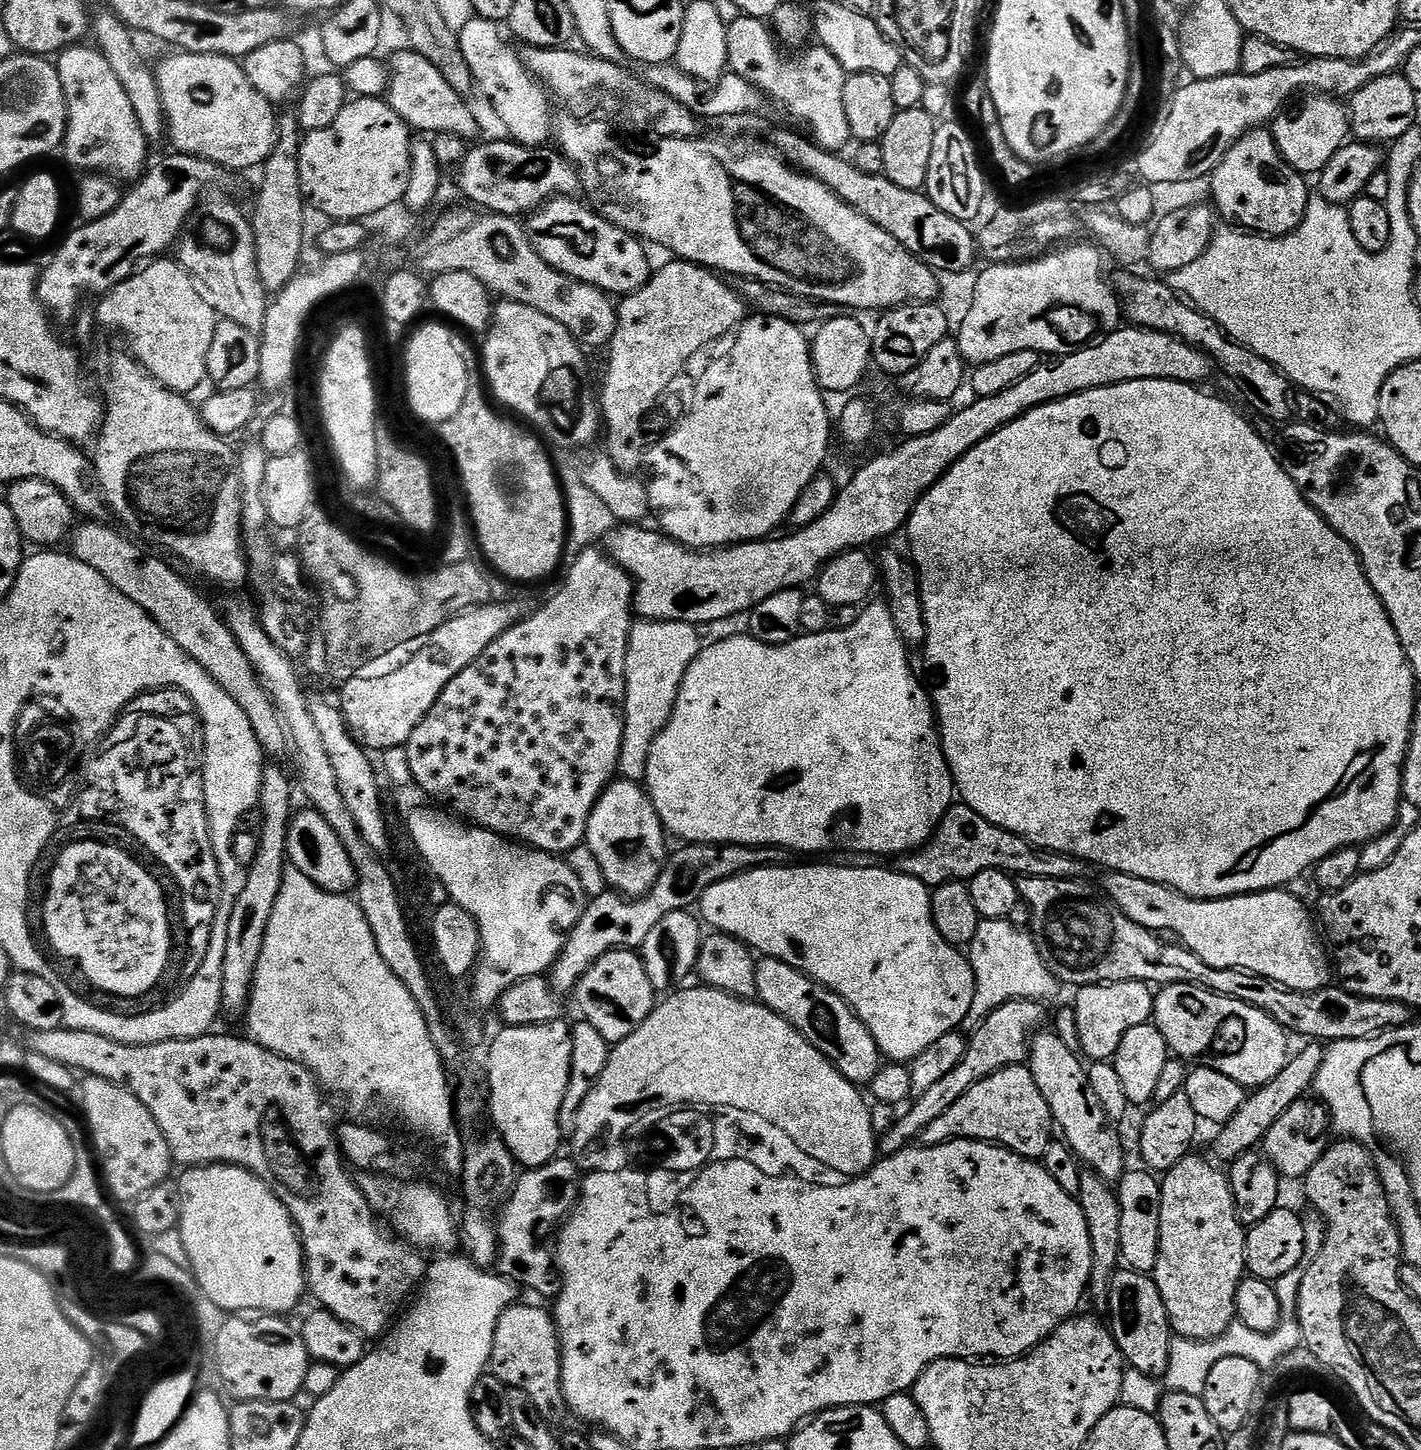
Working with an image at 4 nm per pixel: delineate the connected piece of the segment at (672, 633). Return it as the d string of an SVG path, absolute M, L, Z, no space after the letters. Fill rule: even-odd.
M640 620L633 623L626 654L626 698L624 699L624 733L620 751L619 775L625 780L643 781L646 758L654 738L666 726L682 686L682 678L700 653L702 639L697 625L661 620Z

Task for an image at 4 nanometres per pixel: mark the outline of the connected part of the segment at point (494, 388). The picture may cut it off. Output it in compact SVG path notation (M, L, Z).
M501 299L492 309L492 322L483 340L482 371L487 387L493 397L496 395L509 408L509 413L517 412L512 414L521 421L529 420L524 422L531 425L549 445L557 444L560 448L584 448L595 442L599 432L601 435L602 413L594 384L592 388L592 376L588 373L585 349L568 333L566 326L562 326L562 322L554 322L554 318L525 304Z

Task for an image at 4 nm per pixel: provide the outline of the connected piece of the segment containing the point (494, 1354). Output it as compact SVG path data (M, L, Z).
M513 1302L498 1318L494 1342L490 1350L488 1368L508 1388L517 1388L530 1398L545 1424L557 1426L569 1415L564 1401L564 1387L560 1374L560 1340L556 1337L556 1321L544 1308Z

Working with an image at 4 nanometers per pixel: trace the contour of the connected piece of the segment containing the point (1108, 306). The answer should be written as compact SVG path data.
M1092 242L1076 243L1065 243L1033 259L989 263L988 269L979 273L968 313L960 333L954 336L969 365L994 362L994 358L1006 358L1018 350L1039 352L1048 358L1065 356L1121 327L1122 301L1104 277L1101 249Z

